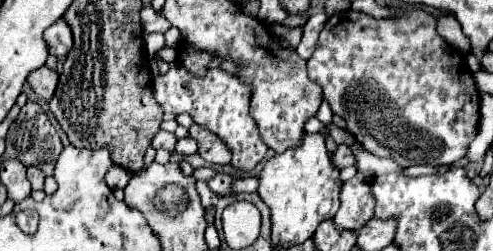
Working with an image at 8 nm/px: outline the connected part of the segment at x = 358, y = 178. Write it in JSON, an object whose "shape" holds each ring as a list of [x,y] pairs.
{"shape":[[[356,174],[342,184],[342,204],[334,216],[338,228],[360,230],[374,216],[374,194],[370,192],[370,178]]]}

